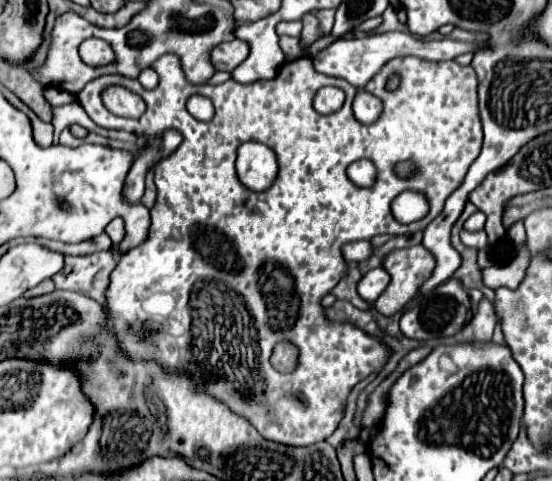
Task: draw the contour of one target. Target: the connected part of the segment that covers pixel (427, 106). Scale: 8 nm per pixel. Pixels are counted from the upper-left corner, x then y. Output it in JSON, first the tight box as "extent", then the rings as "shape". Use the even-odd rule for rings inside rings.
{"extent":[78,53,482,447],"shape":[[[168,53],[168,55],[162,55],[160,61],[152,63],[152,67],[158,71],[160,75],[160,83],[156,89],[144,89],[140,85],[138,79],[128,79],[128,77],[120,77],[120,75],[102,75],[94,81],[90,81],[80,93],[78,93],[78,101],[80,105],[84,107],[84,111],[88,113],[88,117],[98,125],[98,127],[104,127],[104,129],[118,129],[118,131],[130,131],[130,133],[136,133],[138,137],[144,137],[146,139],[146,145],[148,147],[154,139],[158,139],[164,131],[168,129],[176,129],[180,135],[182,135],[182,145],[178,145],[176,151],[172,151],[168,157],[164,157],[162,161],[156,163],[154,167],[154,183],[156,183],[156,203],[154,207],[150,209],[150,233],[148,237],[136,245],[134,249],[130,249],[128,253],[124,253],[116,265],[116,269],[112,271],[110,275],[110,283],[106,287],[106,303],[102,305],[104,309],[104,321],[102,321],[102,327],[106,331],[112,331],[114,333],[114,339],[116,339],[116,347],[126,355],[130,357],[132,361],[156,361],[164,371],[186,371],[190,373],[190,377],[196,379],[198,385],[204,385],[202,389],[206,393],[210,393],[212,397],[216,397],[216,401],[224,403],[232,413],[238,413],[242,417],[246,417],[248,421],[252,421],[252,425],[258,429],[258,433],[268,439],[268,441],[276,441],[276,443],[282,443],[282,445],[292,445],[292,447],[306,447],[306,445],[312,445],[312,443],[318,443],[318,441],[326,441],[338,427],[338,423],[342,421],[344,417],[344,409],[346,409],[346,399],[352,391],[352,387],[356,383],[360,383],[362,379],[366,379],[368,375],[372,373],[380,373],[384,369],[384,365],[388,363],[388,357],[390,357],[390,349],[380,343],[378,337],[372,337],[368,335],[366,331],[362,331],[358,325],[354,323],[340,323],[340,321],[332,321],[326,317],[326,309],[322,307],[322,297],[332,291],[336,287],[336,283],[348,275],[348,263],[344,259],[344,253],[342,253],[342,247],[348,245],[348,243],[354,243],[354,241],[360,241],[360,239],[370,239],[374,235],[384,235],[384,233],[390,233],[390,235],[412,235],[416,231],[422,231],[428,227],[428,223],[432,223],[440,211],[444,209],[444,201],[446,197],[456,189],[456,185],[462,185],[464,181],[464,173],[468,171],[468,167],[474,163],[474,159],[480,155],[480,149],[482,149],[482,123],[480,123],[480,111],[478,111],[478,93],[476,93],[476,87],[478,87],[478,77],[474,73],[472,67],[462,67],[458,65],[456,61],[438,61],[438,63],[430,63],[430,61],[424,61],[424,59],[418,59],[418,57],[398,57],[398,61],[390,61],[376,77],[372,77],[372,81],[368,83],[368,91],[374,93],[376,97],[380,97],[384,101],[384,113],[382,117],[372,123],[372,125],[362,125],[354,119],[352,115],[352,99],[356,95],[356,89],[352,89],[352,85],[348,85],[348,81],[344,79],[336,79],[336,77],[328,77],[324,73],[318,73],[312,65],[312,57],[310,55],[302,55],[294,61],[286,61],[282,67],[280,67],[280,73],[274,77],[274,79],[268,79],[268,81],[254,81],[254,83],[248,83],[248,85],[242,85],[238,81],[226,81],[222,85],[192,85],[186,75],[184,75],[184,69],[182,69],[182,63],[180,63],[180,57]],[[392,75],[398,75],[400,79],[400,85],[398,89],[386,89],[386,83]],[[120,81],[120,85],[132,89],[134,93],[138,93],[148,109],[146,113],[140,117],[140,119],[124,119],[124,117],[116,117],[112,115],[102,99],[100,99],[100,93],[106,85],[112,85]],[[324,85],[334,85],[334,87],[340,87],[344,93],[346,93],[346,105],[342,105],[340,111],[336,113],[330,113],[330,115],[320,115],[314,111],[312,107],[312,97],[316,93],[316,89],[324,87]],[[194,93],[200,93],[200,95],[206,95],[212,99],[214,107],[216,107],[216,115],[212,121],[198,121],[198,119],[192,119],[190,113],[186,111],[186,99]],[[246,141],[258,141],[258,143],[264,143],[268,145],[270,149],[274,149],[276,157],[278,157],[278,163],[280,163],[280,169],[278,169],[278,177],[276,181],[272,183],[272,187],[268,191],[262,191],[262,193],[256,193],[256,191],[250,191],[246,189],[238,175],[236,175],[236,169],[234,169],[234,163],[236,163],[236,151],[242,143]],[[358,159],[370,159],[374,165],[376,165],[376,181],[372,187],[358,187],[354,185],[348,175],[346,175],[346,169],[350,163],[358,161]],[[402,161],[414,161],[414,167],[416,167],[416,173],[414,175],[408,175],[408,177],[400,177],[396,173],[396,165],[402,163]],[[404,189],[418,189],[422,191],[428,199],[430,199],[430,213],[422,219],[422,221],[414,221],[406,227],[402,227],[396,219],[392,219],[392,213],[390,213],[390,203],[392,203],[392,197],[396,197],[400,191]],[[280,341],[290,341],[292,345],[298,347],[298,365],[292,373],[278,373],[272,365],[270,365],[270,357],[272,357],[272,351],[274,351],[274,345],[280,343]]]}

